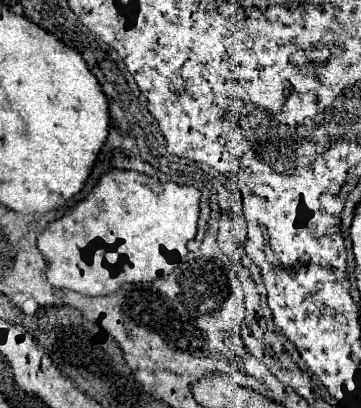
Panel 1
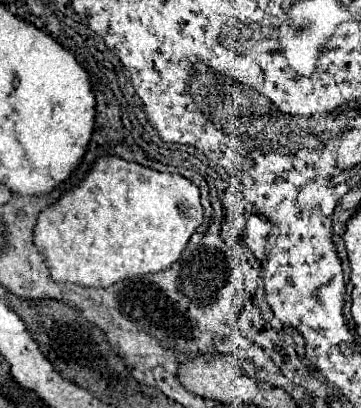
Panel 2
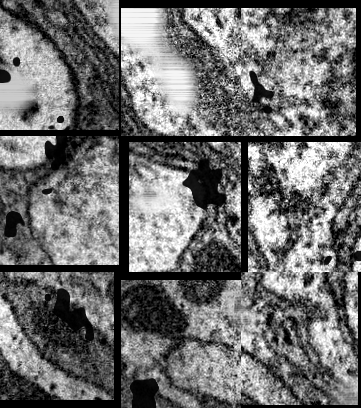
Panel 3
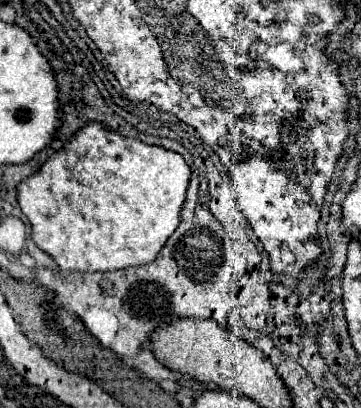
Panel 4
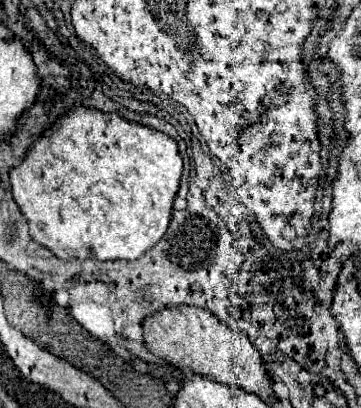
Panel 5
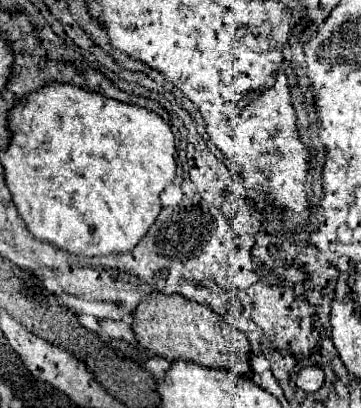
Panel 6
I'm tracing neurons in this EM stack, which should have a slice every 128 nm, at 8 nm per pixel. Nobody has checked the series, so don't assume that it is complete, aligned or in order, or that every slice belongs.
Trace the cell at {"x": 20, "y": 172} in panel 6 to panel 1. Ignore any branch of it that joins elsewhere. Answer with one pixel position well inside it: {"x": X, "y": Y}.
{"x": 131, "y": 230}

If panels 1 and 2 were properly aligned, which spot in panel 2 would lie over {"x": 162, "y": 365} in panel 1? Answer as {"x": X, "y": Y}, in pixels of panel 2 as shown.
{"x": 162, "y": 365}

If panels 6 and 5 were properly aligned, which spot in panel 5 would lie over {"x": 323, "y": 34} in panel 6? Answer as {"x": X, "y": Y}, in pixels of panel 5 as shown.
{"x": 323, "y": 34}

